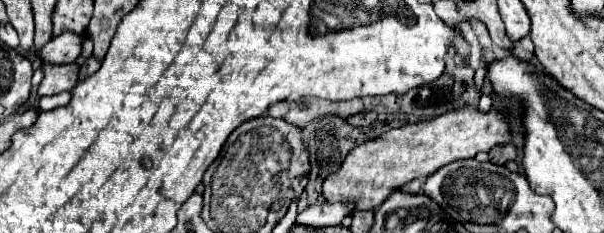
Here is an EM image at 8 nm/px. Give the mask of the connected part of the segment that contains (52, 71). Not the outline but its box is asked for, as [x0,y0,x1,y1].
[37,63,79,97]

